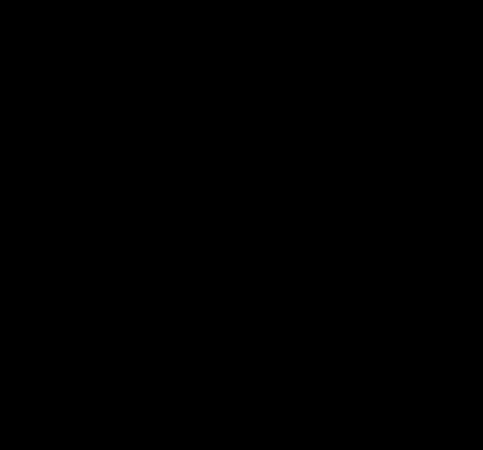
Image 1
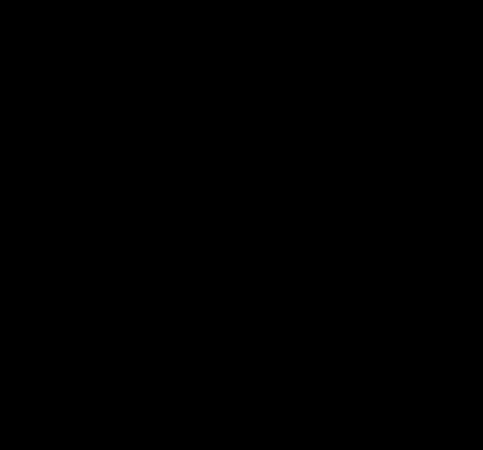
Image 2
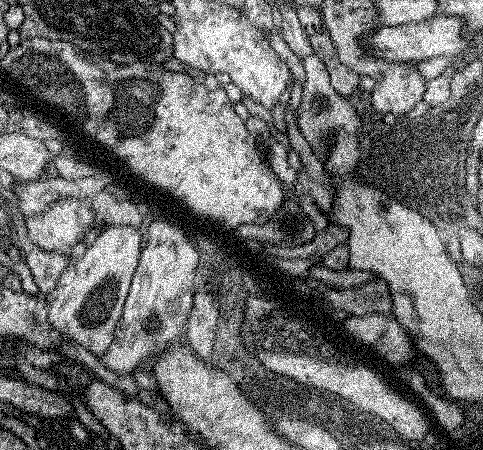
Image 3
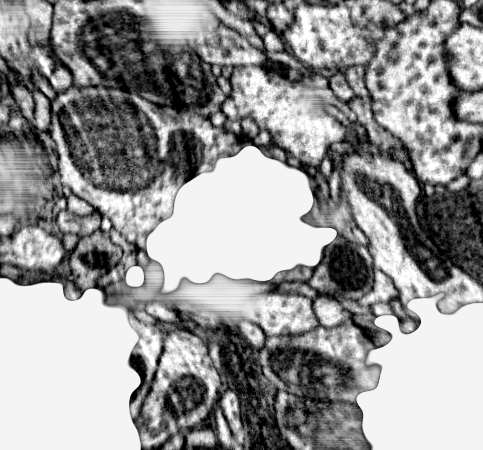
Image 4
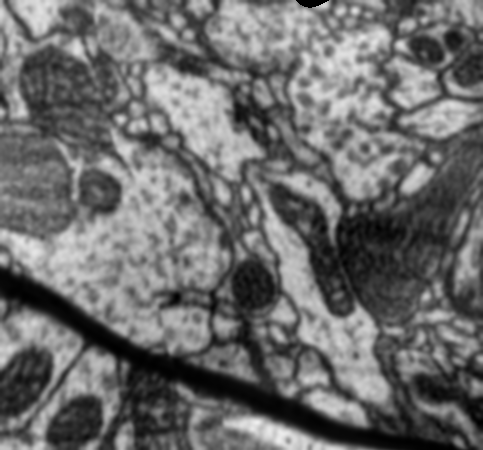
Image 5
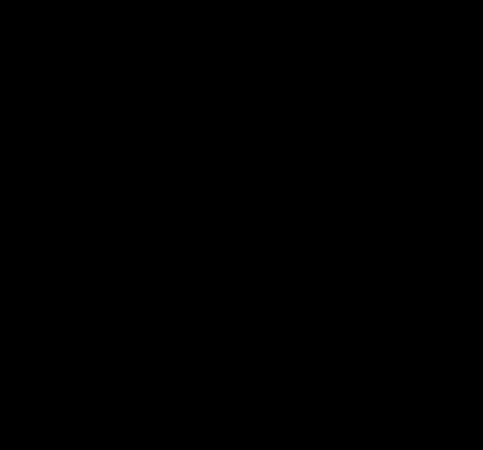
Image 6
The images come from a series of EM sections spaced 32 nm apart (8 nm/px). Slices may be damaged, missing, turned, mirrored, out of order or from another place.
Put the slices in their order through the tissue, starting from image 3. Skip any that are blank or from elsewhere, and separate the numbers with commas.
3, 4, 5

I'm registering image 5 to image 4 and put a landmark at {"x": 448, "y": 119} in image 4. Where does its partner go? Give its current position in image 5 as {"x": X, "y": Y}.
{"x": 379, "y": 132}

